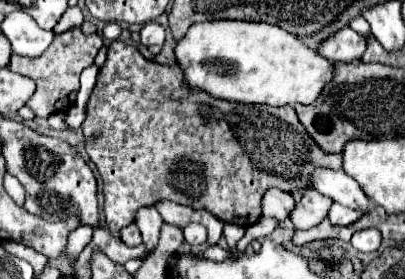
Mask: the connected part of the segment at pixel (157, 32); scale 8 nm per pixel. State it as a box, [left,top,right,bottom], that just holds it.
[140,22,164,44]

